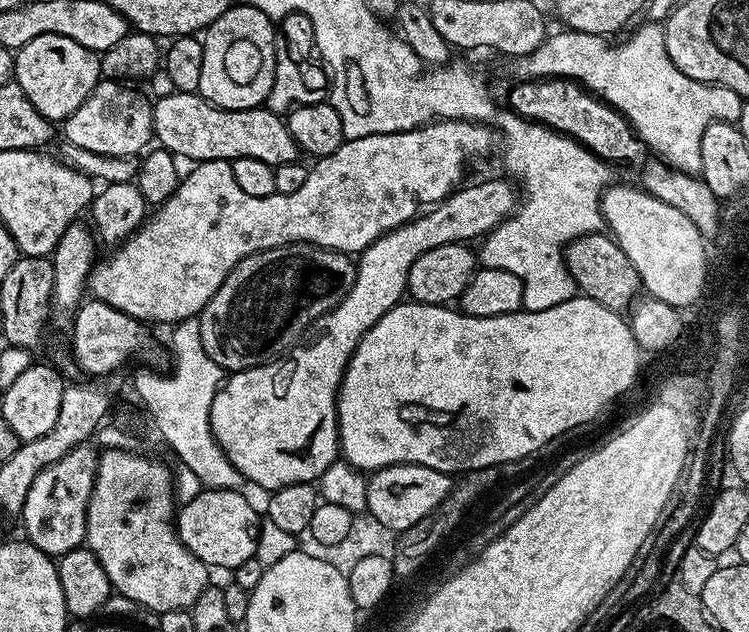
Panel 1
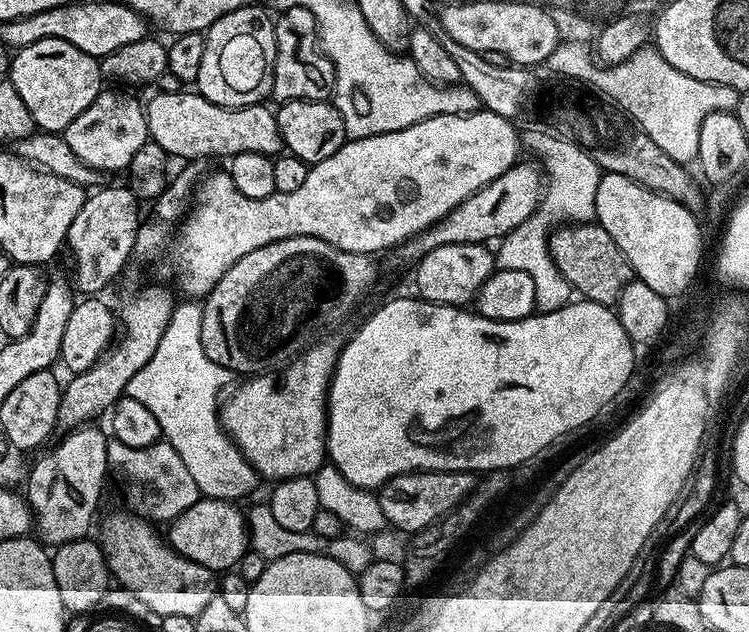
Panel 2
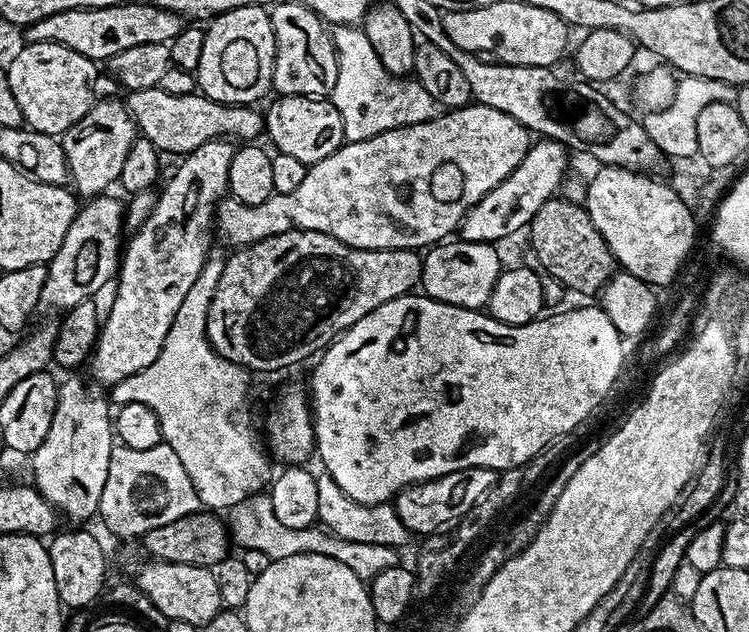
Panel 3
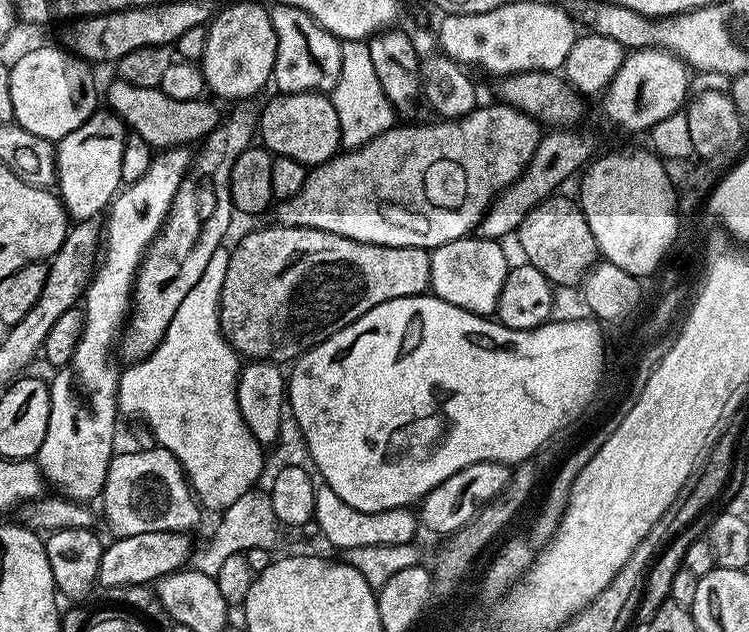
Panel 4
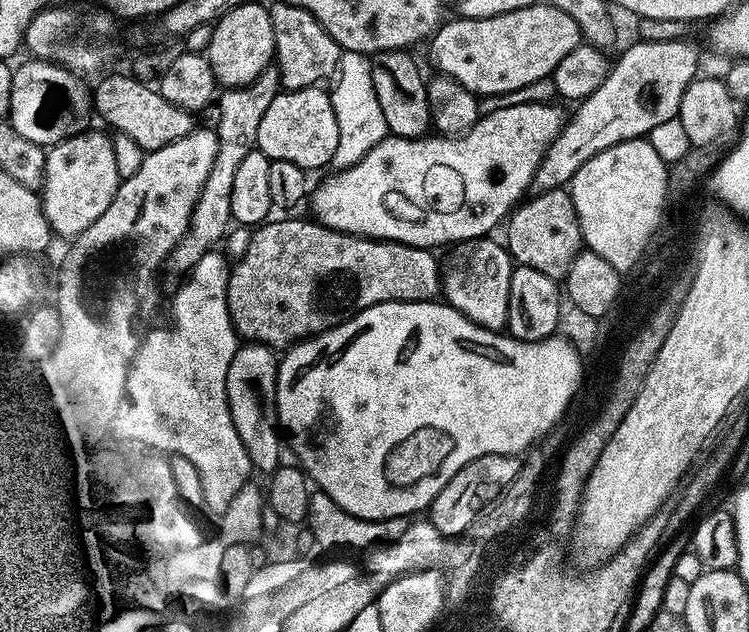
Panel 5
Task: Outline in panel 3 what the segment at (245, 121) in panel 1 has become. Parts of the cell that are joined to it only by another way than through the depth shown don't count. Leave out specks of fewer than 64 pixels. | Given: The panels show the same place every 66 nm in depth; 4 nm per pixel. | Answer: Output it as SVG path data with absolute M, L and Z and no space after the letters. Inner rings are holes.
M155 87L129 91L126 96L126 103L128 113L132 115L132 121L136 124L139 135L145 140L154 142L154 146L164 154L168 154L168 152L187 154L198 150L198 146L202 146L202 142L207 140L231 138L236 142L252 142L257 139L256 135L261 135L264 126L263 115L259 111L256 113L255 107L242 104L219 104L203 94L175 96L174 94L166 94L166 90L162 90L160 87Z

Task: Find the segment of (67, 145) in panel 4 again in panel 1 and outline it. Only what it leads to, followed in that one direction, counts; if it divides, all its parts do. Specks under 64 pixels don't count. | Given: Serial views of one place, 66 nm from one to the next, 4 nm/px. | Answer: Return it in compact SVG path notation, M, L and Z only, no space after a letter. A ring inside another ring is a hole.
M101 79L86 102L82 102L82 106L63 121L63 139L74 146L82 146L82 150L94 150L94 154L136 156L143 153L149 147L148 139L151 141L154 136L153 101L143 91L135 92L132 88L135 87L119 80Z

